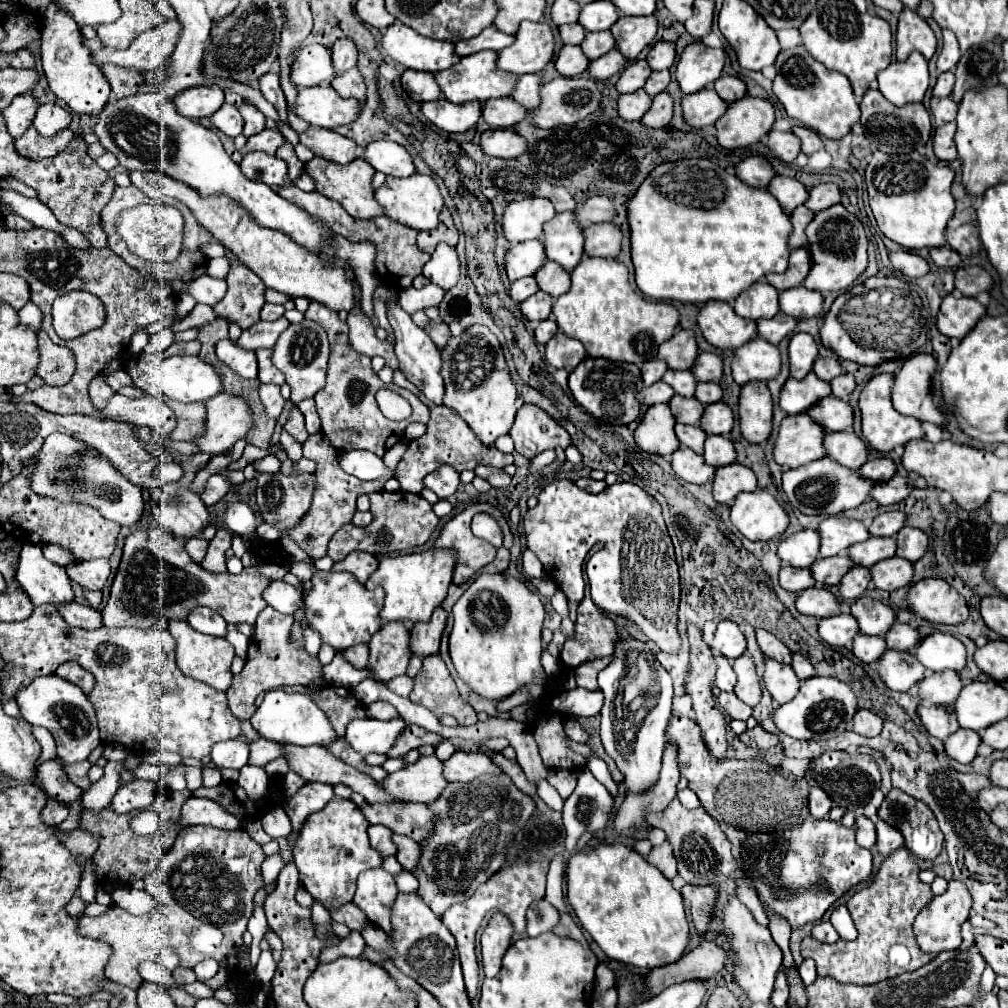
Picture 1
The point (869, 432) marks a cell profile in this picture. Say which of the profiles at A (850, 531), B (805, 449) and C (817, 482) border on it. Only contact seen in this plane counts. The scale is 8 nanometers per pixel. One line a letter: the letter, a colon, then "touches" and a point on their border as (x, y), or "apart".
A: apart
B: apart
C: apart

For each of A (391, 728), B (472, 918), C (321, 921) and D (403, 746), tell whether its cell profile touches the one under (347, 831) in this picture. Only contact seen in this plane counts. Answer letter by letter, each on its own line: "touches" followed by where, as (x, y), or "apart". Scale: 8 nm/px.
A: apart
B: apart
C: touches (322, 904)
D: apart

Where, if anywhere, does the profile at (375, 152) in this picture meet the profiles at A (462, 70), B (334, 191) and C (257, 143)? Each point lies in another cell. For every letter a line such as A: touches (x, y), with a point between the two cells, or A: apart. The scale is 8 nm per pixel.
A: apart
B: touches (369, 164)
C: apart

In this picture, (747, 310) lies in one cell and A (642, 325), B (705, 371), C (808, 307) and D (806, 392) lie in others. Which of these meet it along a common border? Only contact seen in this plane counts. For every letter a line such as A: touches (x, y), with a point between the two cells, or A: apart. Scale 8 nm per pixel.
A: apart
B: apart
C: touches (778, 302)
D: apart

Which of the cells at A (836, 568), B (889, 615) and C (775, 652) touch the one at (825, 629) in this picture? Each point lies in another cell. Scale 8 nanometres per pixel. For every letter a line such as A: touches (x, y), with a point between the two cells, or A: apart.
A: apart
B: touches (856, 620)
C: apart

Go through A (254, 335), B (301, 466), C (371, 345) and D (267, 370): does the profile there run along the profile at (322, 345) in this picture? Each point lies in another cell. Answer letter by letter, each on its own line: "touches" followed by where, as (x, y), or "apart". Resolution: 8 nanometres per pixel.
A: touches (279, 336)
B: apart
C: apart
D: touches (276, 366)

